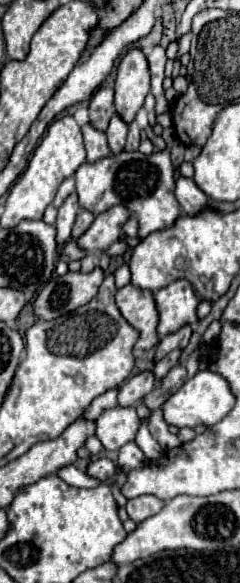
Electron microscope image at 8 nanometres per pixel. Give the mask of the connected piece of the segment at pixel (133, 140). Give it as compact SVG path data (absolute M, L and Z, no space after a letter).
M130 122L130 128L128 128L128 140L126 140L126 150L138 150L138 144L140 144L140 128L136 122Z

